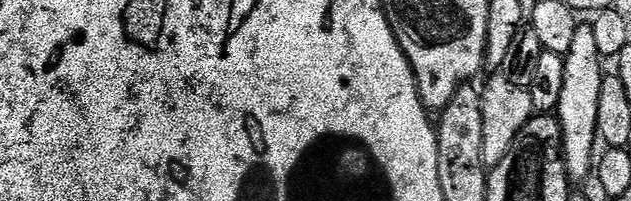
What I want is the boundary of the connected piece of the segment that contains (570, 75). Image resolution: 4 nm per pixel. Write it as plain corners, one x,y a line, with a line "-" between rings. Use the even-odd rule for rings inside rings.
578,25
575,29
575,42
571,49
565,54
565,68
563,69
563,94
559,97
559,105
556,109
556,116
561,123
561,150
565,153
565,168
570,180
590,178
595,167
595,151
593,146
598,146
597,122
599,121
599,89
603,89
605,75
601,71
603,57
599,53
599,48
595,46
595,33
592,26

